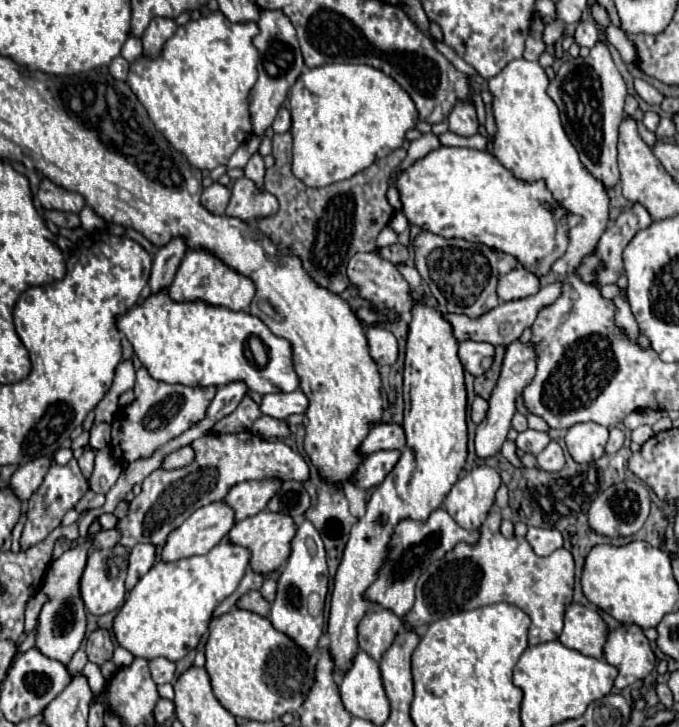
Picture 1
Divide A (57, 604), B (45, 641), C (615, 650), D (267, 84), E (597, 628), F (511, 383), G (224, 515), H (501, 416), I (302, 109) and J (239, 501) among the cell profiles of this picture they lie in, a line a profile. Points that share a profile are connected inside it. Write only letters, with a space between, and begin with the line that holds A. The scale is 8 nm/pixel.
A B
C
D
E
F H
G
I
J

